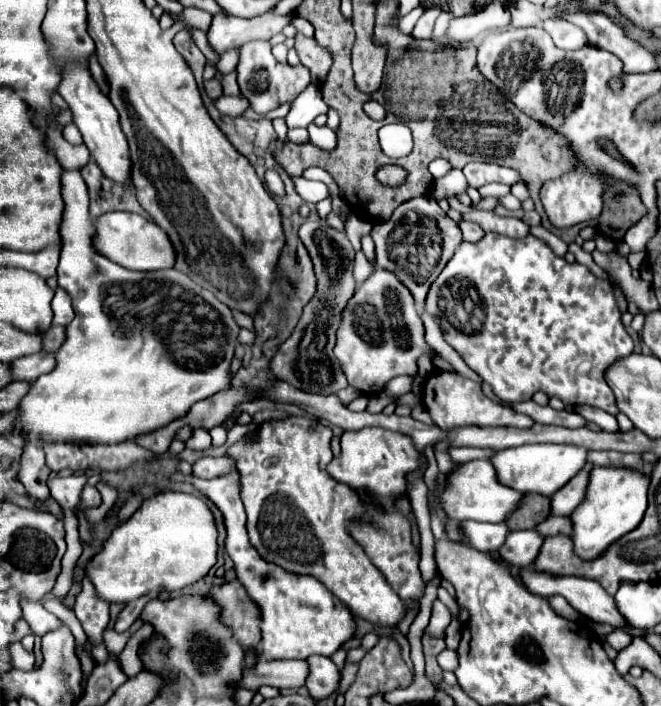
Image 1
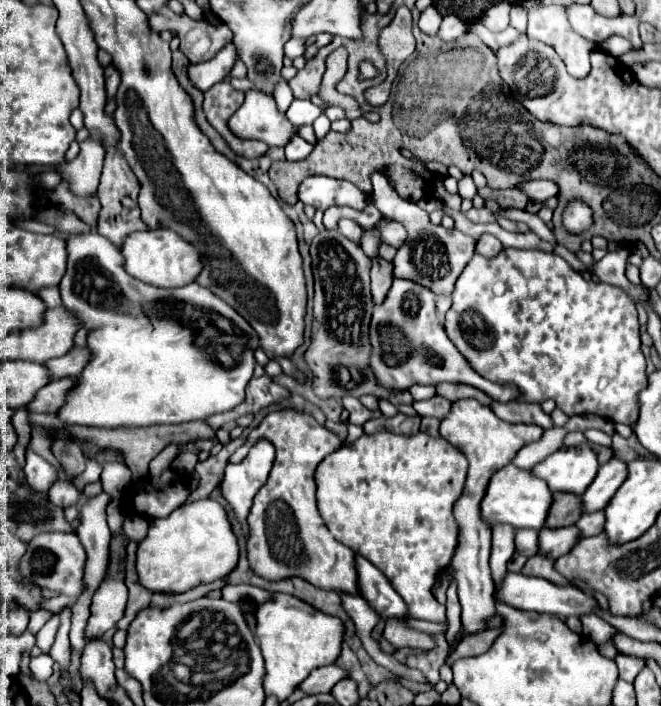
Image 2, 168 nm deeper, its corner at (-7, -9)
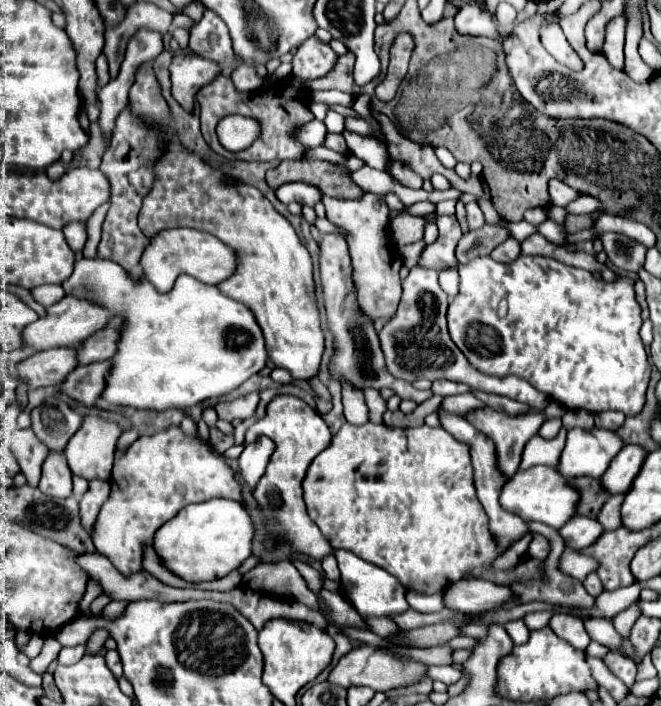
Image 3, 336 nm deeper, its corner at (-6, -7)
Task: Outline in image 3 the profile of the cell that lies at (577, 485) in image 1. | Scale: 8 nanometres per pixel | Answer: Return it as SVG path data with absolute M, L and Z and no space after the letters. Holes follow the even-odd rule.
M623 446L621 452L611 460L607 472L601 476L601 486L607 494L625 494L629 490L637 470L641 470L641 462L645 460L645 450L641 446Z

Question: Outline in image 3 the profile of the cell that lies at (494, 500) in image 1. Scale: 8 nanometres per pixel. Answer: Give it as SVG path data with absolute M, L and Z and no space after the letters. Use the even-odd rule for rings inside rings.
M533 466L527 470L517 470L517 474L503 484L499 502L507 512L517 514L525 522L543 522L559 530L559 526L563 526L567 520L573 518L577 492L553 466Z

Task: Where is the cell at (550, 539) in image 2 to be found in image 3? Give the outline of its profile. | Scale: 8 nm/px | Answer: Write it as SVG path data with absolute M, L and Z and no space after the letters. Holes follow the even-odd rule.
M573 516L565 526L559 528L561 538L573 550L583 550L585 546L593 544L601 536L601 524L595 518L581 518Z

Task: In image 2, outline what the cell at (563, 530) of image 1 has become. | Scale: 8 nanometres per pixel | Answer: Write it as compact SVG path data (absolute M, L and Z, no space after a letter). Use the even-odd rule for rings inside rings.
M602 510L598 512L590 512L590 514L584 514L576 526L580 528L582 536L598 536L600 532L604 532L604 524L606 524L606 514Z

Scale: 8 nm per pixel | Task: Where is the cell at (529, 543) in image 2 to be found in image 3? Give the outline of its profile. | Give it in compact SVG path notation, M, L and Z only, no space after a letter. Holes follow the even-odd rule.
M533 534L531 542L529 542L529 554L537 560L545 558L545 554L549 554L549 542L541 534Z

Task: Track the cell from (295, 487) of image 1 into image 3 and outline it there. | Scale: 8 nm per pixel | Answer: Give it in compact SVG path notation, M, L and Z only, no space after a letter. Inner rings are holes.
M277 396L273 402L267 406L267 414L263 420L255 422L249 430L246 431L244 446L247 446L255 440L255 436L269 436L277 448L269 460L267 472L259 480L257 488L253 490L253 496L265 514L267 520L267 530L269 530L269 540L265 542L267 550L273 550L279 542L285 542L291 552L303 554L307 560L323 560L333 552L331 544L327 538L321 534L317 524L309 518L305 502L303 502L303 488L301 482L305 478L305 472L313 458L325 450L331 444L331 432L329 426L323 422L323 418L303 400L295 396Z

